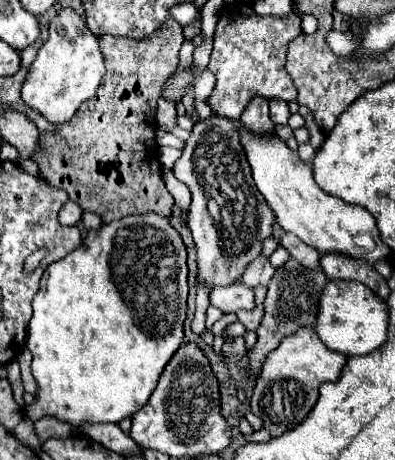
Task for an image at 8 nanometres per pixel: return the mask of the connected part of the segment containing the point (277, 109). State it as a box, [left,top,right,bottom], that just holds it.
[269,99,291,125]

